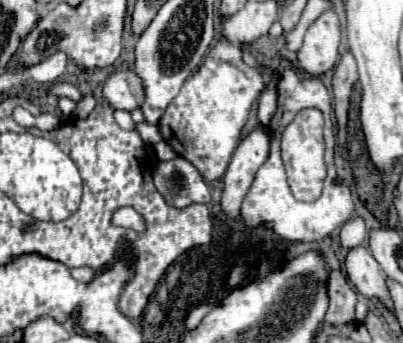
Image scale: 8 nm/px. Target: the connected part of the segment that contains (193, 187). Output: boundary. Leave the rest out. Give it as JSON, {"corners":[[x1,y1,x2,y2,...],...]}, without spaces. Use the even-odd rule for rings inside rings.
{"corners":[[182,157,172,161,160,161,154,171,154,185,162,193,168,205,184,209,192,203,206,205,210,201,210,189,192,163]]}

